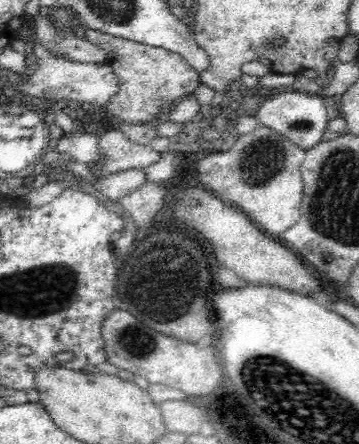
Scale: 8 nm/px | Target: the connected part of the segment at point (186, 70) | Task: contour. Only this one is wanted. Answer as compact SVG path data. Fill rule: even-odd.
M84 30L85 39L107 52L107 62L117 74L120 93L109 99L107 113L116 125L156 124L164 119L179 98L194 93L201 84L198 74L179 54L147 44L129 43L99 30Z

